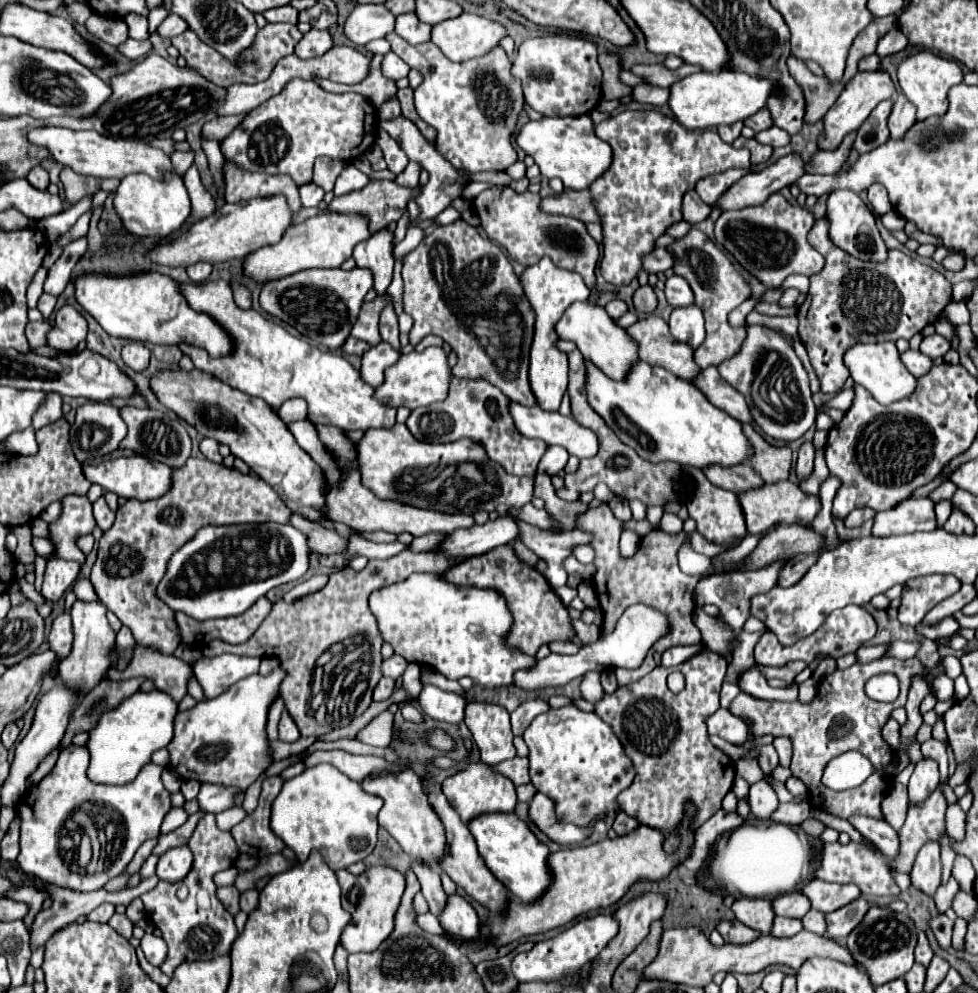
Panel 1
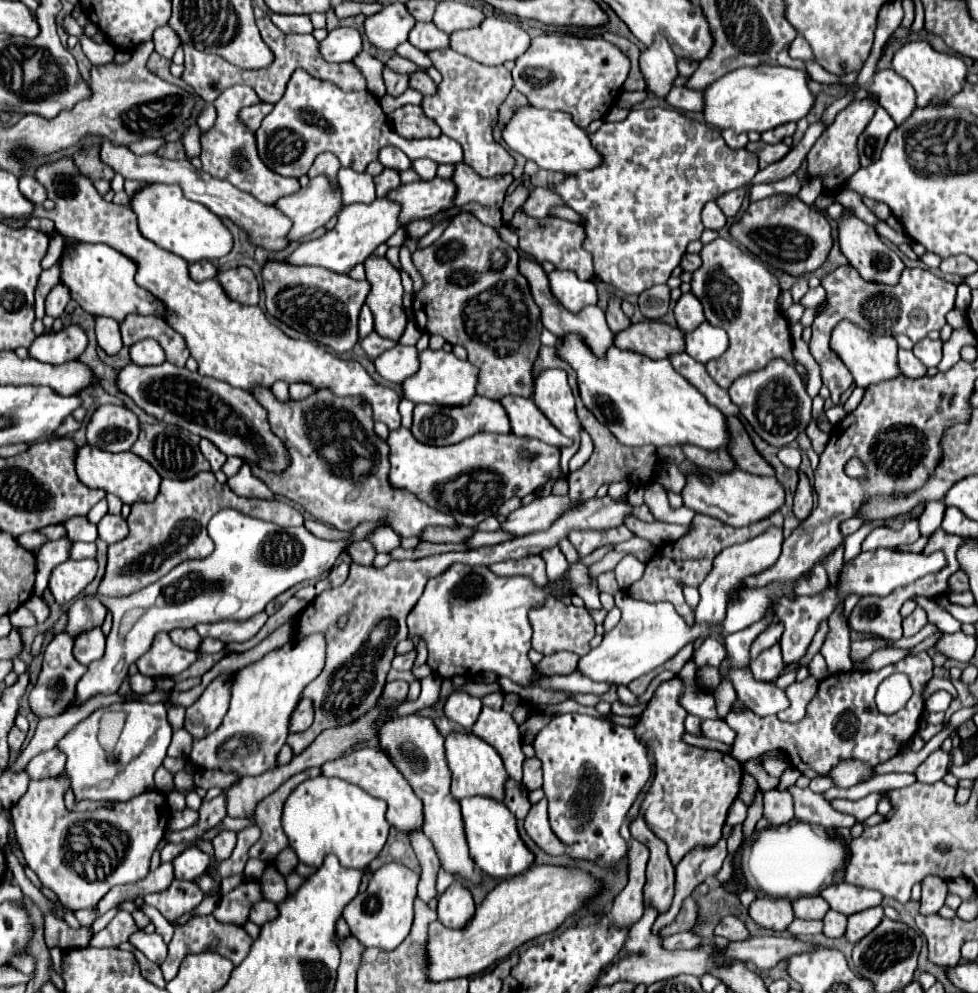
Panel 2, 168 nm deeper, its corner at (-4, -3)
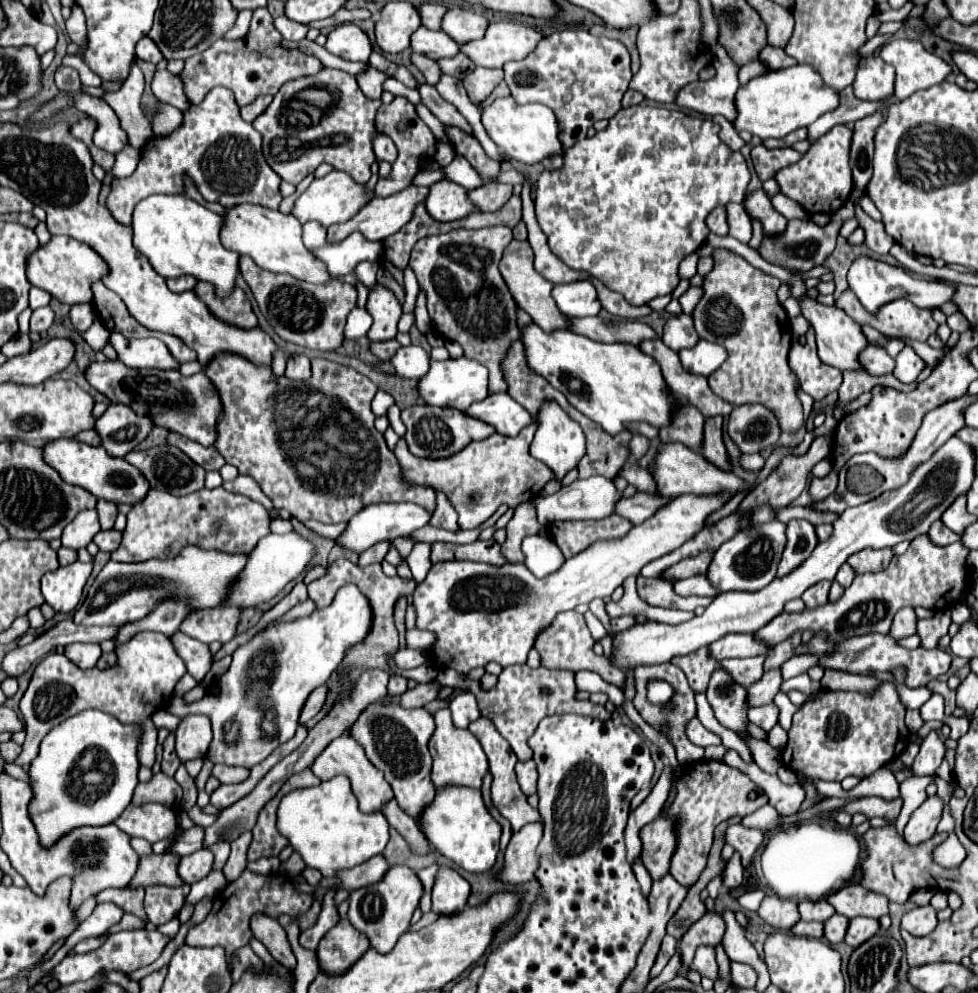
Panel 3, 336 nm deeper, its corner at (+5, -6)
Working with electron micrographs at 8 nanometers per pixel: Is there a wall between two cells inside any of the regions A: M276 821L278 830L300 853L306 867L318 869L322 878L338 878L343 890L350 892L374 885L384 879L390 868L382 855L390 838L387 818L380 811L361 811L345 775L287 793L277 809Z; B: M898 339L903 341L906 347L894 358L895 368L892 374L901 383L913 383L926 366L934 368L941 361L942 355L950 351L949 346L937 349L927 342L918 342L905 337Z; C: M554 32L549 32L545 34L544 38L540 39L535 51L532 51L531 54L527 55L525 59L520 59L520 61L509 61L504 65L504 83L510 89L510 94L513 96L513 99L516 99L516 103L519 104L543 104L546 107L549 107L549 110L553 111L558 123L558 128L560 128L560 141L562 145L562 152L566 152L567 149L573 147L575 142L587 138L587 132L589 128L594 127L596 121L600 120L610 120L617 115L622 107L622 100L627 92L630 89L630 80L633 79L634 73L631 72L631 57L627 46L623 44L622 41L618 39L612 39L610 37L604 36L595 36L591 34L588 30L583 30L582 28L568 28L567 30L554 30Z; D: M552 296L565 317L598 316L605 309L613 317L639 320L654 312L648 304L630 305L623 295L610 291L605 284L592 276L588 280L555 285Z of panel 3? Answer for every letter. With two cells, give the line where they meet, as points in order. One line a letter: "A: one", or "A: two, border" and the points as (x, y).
A: two, border (381, 854), (375, 854), (360, 864), (341, 870), (336, 876)
B: two, border (906, 347), (910, 346), (921, 357), (925, 366)
C: one
D: two, border (587, 280), (594, 286), (602, 308)

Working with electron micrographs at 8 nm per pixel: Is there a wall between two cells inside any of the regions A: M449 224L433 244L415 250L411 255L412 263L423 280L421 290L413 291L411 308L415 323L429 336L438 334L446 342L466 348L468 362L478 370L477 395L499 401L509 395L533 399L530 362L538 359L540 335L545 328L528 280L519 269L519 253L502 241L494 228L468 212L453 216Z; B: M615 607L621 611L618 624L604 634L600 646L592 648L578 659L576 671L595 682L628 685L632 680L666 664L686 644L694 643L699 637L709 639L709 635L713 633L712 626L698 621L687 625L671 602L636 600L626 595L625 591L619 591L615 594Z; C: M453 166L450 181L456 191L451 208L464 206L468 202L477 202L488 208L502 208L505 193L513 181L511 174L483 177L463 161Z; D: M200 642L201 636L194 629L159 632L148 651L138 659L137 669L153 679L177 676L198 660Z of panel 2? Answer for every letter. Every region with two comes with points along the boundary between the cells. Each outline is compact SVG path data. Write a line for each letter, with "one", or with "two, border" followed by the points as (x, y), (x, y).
A: one
B: one
C: one
D: two, border (169, 633), (171, 640), (179, 647), (197, 652)

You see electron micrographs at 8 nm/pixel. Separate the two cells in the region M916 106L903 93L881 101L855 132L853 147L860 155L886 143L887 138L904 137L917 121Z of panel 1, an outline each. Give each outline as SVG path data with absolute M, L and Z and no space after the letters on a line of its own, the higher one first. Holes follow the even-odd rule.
M903 93L893 96L893 105L887 120L888 138L904 137L910 126L917 121L916 106Z
M893 98L881 101L862 126L855 132L853 147L860 155L886 143L888 138L887 120L892 110Z

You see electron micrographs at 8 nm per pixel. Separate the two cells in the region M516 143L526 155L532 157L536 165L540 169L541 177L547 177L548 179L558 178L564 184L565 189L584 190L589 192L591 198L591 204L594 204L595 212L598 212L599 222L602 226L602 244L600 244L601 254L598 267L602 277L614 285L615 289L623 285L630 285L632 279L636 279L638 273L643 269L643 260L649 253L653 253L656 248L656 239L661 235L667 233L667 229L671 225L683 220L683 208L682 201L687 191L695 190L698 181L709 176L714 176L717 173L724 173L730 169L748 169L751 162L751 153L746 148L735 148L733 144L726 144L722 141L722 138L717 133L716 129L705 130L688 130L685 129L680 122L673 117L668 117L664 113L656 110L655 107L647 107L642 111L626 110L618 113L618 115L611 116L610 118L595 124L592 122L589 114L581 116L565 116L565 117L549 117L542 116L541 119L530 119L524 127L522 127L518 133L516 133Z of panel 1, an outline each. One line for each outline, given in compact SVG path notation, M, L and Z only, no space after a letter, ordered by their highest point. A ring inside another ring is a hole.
M647 107L642 111L626 110L594 125L594 133L612 148L612 164L587 191L598 212L602 226L602 244L598 267L602 277L615 289L630 285L643 269L643 260L656 248L656 239L667 233L671 225L683 220L682 201L687 191L695 190L698 181L730 169L748 169L751 153L746 148L726 144L716 129L688 130L673 117Z
M589 114L581 116L549 117L530 119L518 133L516 143L526 155L532 157L540 169L541 177L558 178L565 189L588 189L612 164L612 148L594 133Z

